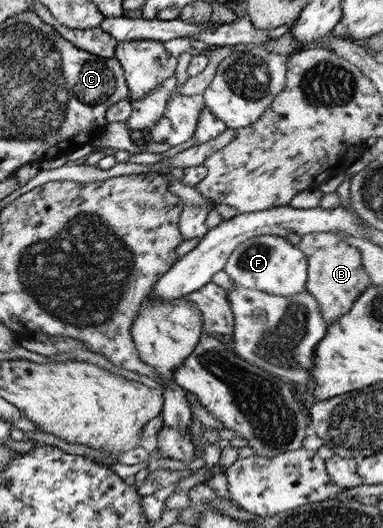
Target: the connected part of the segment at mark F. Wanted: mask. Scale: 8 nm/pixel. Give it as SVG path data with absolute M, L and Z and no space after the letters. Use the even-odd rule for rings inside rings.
M262 234L238 244L230 254L224 270L246 289L288 297L306 290L307 267L307 257L298 246L289 243L284 236Z

